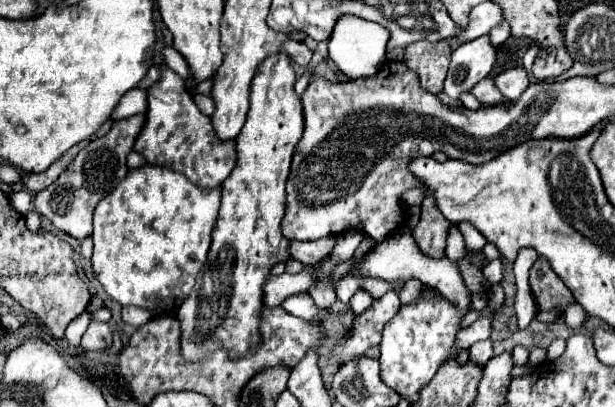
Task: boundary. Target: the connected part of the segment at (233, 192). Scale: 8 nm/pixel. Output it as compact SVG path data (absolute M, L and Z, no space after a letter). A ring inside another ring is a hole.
M285 50L265 58L253 76L249 90L249 112L247 122L239 136L235 138L237 148L237 164L229 178L223 182L223 198L221 210L217 218L217 226L213 230L213 242L201 274L189 298L177 310L177 318L181 322L181 354L193 362L209 356L211 352L225 348L231 356L241 356L245 352L255 350L261 344L259 338L259 310L263 308L263 290L261 286L269 278L271 268L277 262L285 262L289 258L289 240L281 234L281 218L285 214L285 182L289 176L291 158L295 146L303 134L303 108L301 98L295 94L293 84L297 76L289 62Z

